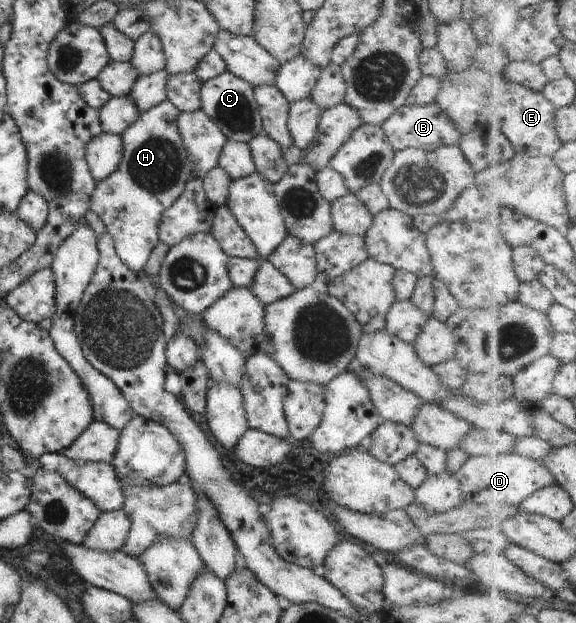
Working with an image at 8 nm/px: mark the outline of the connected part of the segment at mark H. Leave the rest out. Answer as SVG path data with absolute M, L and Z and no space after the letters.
M168 99L150 110L139 113L135 123L131 124L121 135L123 140L121 164L108 178L96 182L95 190L89 200L91 202L89 210L97 214L107 228L107 233L113 238L119 258L135 273L143 273L151 252L160 242L159 224L163 212L181 196L185 184L193 178L191 162L177 129L179 115L178 109Z

